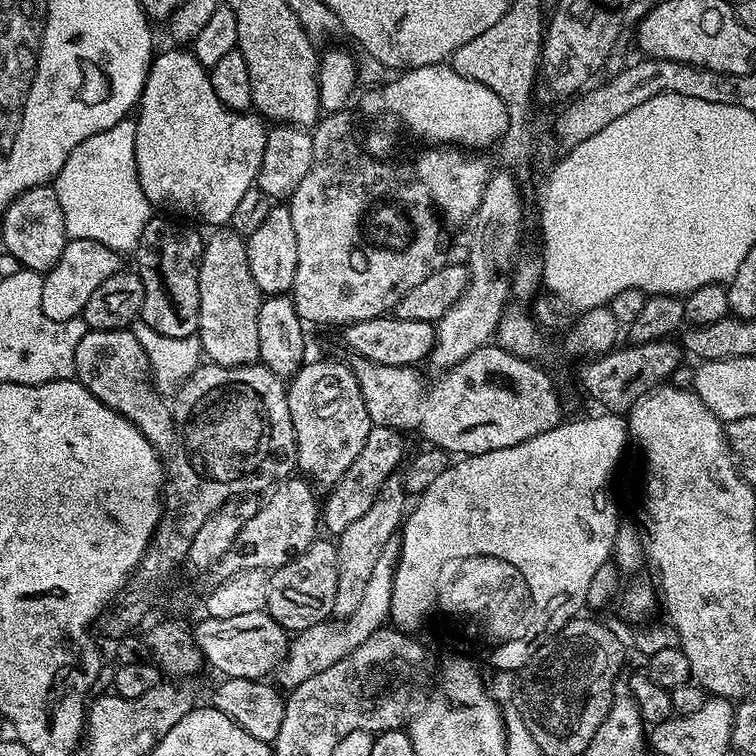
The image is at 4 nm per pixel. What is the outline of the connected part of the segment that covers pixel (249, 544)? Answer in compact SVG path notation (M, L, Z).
M281 479L267 493L268 501L249 520L247 517L241 523L232 548L215 565L217 577L232 576L235 572L251 568L275 570L293 560L299 552L305 552L318 539L318 500L316 504L315 498L308 493L310 484L307 479L296 479Z

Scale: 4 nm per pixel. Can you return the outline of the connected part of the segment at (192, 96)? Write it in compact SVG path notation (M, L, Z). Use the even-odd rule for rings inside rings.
M191 51L184 52L164 52L155 57L151 68L148 69L148 77L144 83L144 93L140 96L136 121L136 169L142 190L146 194L149 204L160 208L173 208L176 212L181 212L184 216L196 215L204 224L208 226L224 226L229 223L238 207L238 202L242 202L242 197L247 194L255 185L258 166L262 164L262 154L268 141L266 124L259 115L247 112L232 112L222 102L218 102L218 94L214 94L214 86L209 69L203 68Z

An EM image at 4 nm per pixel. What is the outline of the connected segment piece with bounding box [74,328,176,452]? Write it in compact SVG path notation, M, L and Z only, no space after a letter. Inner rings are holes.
M89 329L74 352L75 379L100 402L122 414L158 452L171 451L176 443L176 425L171 405L160 395L146 352L131 329Z

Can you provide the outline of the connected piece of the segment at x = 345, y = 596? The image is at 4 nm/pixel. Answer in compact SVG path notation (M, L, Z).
M393 474L380 487L378 498L374 498L374 506L358 518L358 522L350 522L346 530L338 537L337 550L337 596L334 598L333 613L337 617L347 618L362 599L362 592L369 581L370 574L374 573L374 564L378 561L382 546L401 531L402 521L406 516L406 493L404 482L399 475Z

